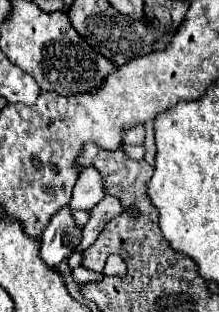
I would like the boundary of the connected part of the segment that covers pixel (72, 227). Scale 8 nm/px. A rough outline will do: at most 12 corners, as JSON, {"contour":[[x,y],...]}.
{"contour":[[71,207],[41,235],[41,259],[57,267],[81,241]]}

